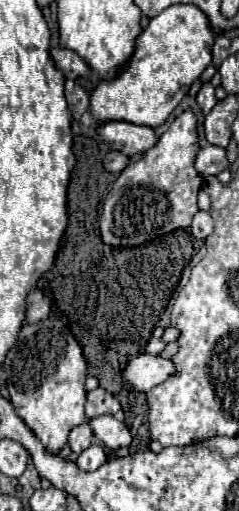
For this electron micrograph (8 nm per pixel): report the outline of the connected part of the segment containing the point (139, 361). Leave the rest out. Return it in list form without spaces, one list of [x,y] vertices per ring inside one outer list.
[[[141,354],[129,360],[123,368],[123,390],[149,392],[157,384],[165,382],[175,372],[175,366],[169,358]]]

